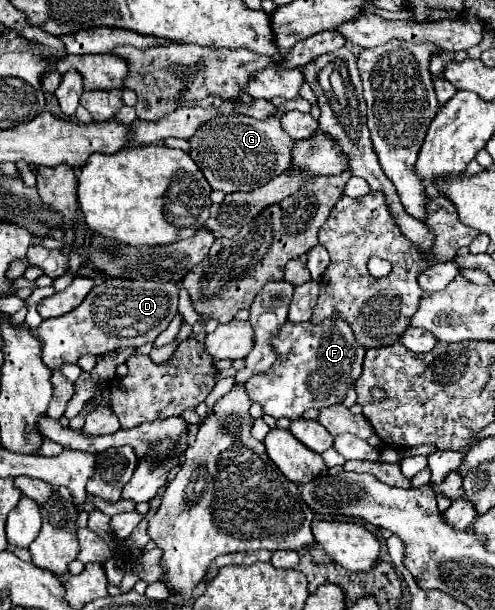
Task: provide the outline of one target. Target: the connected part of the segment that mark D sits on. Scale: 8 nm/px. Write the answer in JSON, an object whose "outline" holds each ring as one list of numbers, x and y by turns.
{"outline":[[101,279,85,301,67,315,45,319,33,333,43,341,43,361,49,369,77,363,81,355,105,355,125,347,141,347,167,329,178,313,179,289,161,281]]}

